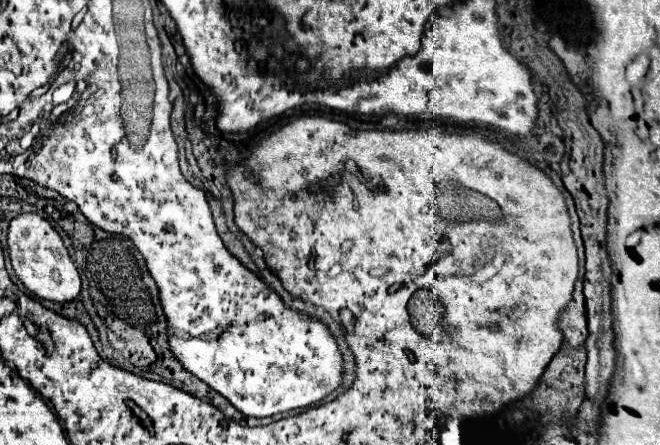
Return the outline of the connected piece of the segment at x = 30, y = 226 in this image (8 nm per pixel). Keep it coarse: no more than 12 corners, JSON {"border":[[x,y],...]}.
{"border":[[36,213],[8,227],[16,277],[40,299],[66,303],[80,275],[60,235]]}

